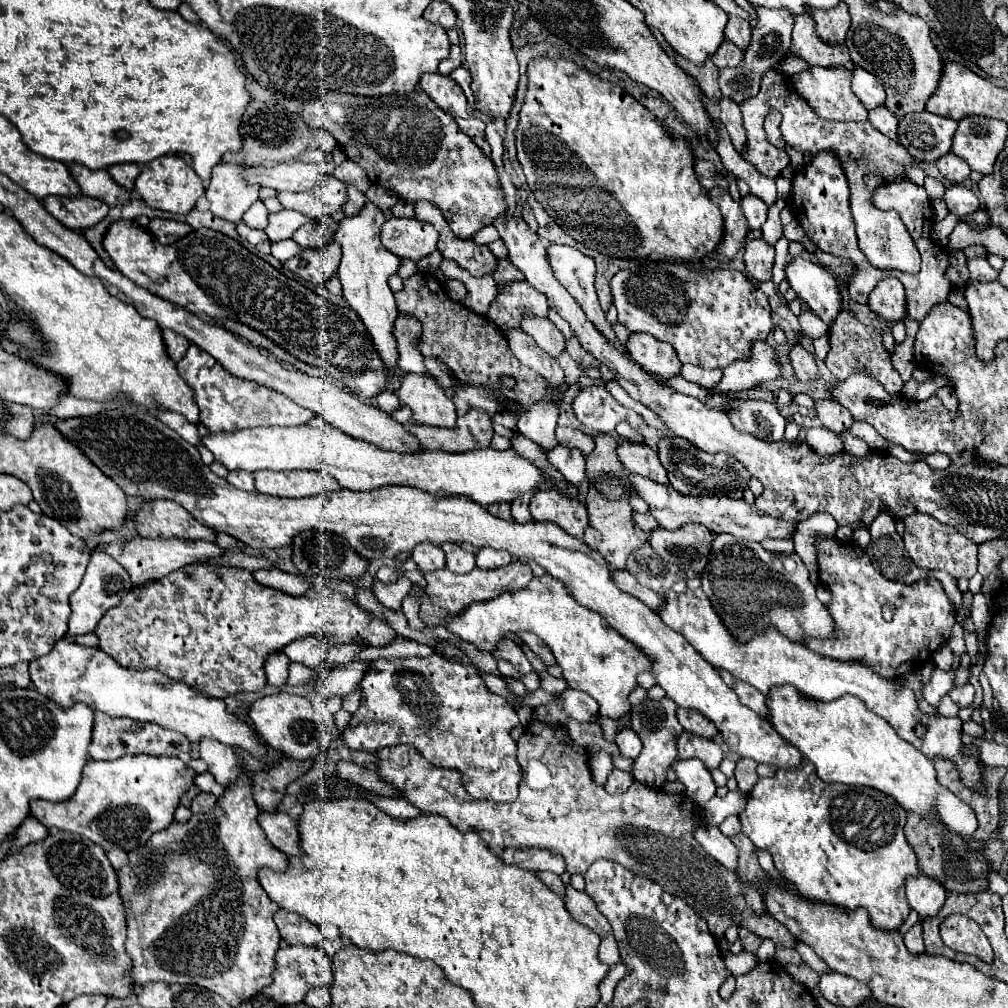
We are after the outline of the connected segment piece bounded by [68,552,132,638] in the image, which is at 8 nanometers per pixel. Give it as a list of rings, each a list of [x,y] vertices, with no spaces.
[[[92,552],[90,564],[86,568],[86,574],[82,578],[82,584],[78,586],[78,590],[70,596],[70,606],[72,606],[72,614],[70,614],[70,624],[68,624],[68,636],[76,638],[80,634],[88,634],[94,632],[96,624],[100,622],[100,618],[114,608],[116,604],[120,604],[122,596],[132,588],[130,576],[124,570],[124,566],[120,566],[112,556],[104,554],[104,552]]]

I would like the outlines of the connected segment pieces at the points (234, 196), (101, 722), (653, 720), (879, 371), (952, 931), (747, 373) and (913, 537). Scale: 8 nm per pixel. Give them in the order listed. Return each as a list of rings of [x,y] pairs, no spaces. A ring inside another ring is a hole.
[[[218,164],[212,170],[212,180],[206,190],[212,214],[228,222],[240,222],[242,214],[258,200],[260,186],[242,180],[242,166]]]
[[[96,712],[96,730],[92,732],[90,758],[92,760],[116,760],[126,754],[152,754],[152,756],[182,756],[190,752],[190,742],[182,734],[172,734],[156,724],[140,724],[128,718],[108,718],[108,714]]]
[[[646,698],[644,704],[634,706],[632,712],[632,730],[638,734],[638,738],[642,740],[644,748],[640,752],[640,756],[634,760],[630,774],[634,776],[636,782],[642,782],[646,786],[656,786],[662,788],[662,784],[666,782],[666,772],[670,768],[672,758],[676,758],[676,734],[682,732],[682,726],[678,724],[676,718],[676,710],[678,706],[670,700],[670,698],[662,698],[662,700],[650,700]]]
[[[842,310],[840,316],[836,318],[836,322],[832,324],[832,328],[830,328],[830,352],[828,352],[824,362],[826,362],[828,370],[834,376],[838,376],[840,380],[848,378],[854,372],[868,372],[884,386],[884,390],[888,390],[888,394],[900,394],[900,390],[902,390],[900,374],[894,370],[894,366],[890,362],[890,354],[882,346],[882,336],[876,330],[860,324],[850,310]]]
[[[952,914],[952,916],[944,918],[940,924],[940,934],[942,934],[942,940],[946,942],[946,946],[956,952],[974,954],[986,964],[990,964],[994,960],[994,952],[992,952],[988,938],[980,930],[980,926],[974,920],[970,920],[968,916]]]
[[[756,342],[752,348],[750,362],[734,362],[732,366],[724,368],[722,380],[708,392],[714,394],[728,394],[748,390],[756,384],[770,382],[782,378],[780,360],[776,350],[768,342]]]
[[[928,514],[908,516],[904,524],[906,524],[904,544],[906,544],[906,550],[910,552],[910,558],[916,562],[916,566],[928,568],[928,570],[940,568],[952,574],[954,578],[970,578],[976,574],[978,546],[970,538],[964,538],[964,534],[958,534],[958,530],[938,522]]]

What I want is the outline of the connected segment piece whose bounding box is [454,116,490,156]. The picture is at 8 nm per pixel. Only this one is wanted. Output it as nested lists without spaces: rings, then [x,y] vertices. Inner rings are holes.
[[[470,116],[470,118],[454,118],[454,120],[456,120],[458,128],[460,128],[464,134],[468,134],[468,136],[472,138],[472,142],[474,142],[476,146],[480,146],[486,156],[490,156],[490,144],[486,142],[486,134],[484,134],[486,124],[484,124],[480,118],[476,118],[476,116]]]

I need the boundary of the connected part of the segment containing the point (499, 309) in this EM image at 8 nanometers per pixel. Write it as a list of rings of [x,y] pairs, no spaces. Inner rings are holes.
[[[524,280],[524,282],[510,282],[510,284],[498,286],[498,296],[490,304],[490,310],[486,316],[492,322],[496,322],[496,326],[500,326],[502,330],[522,330],[522,318],[526,314],[538,316],[538,318],[548,318],[548,306],[546,306],[544,294],[540,294],[536,288],[528,286]]]

